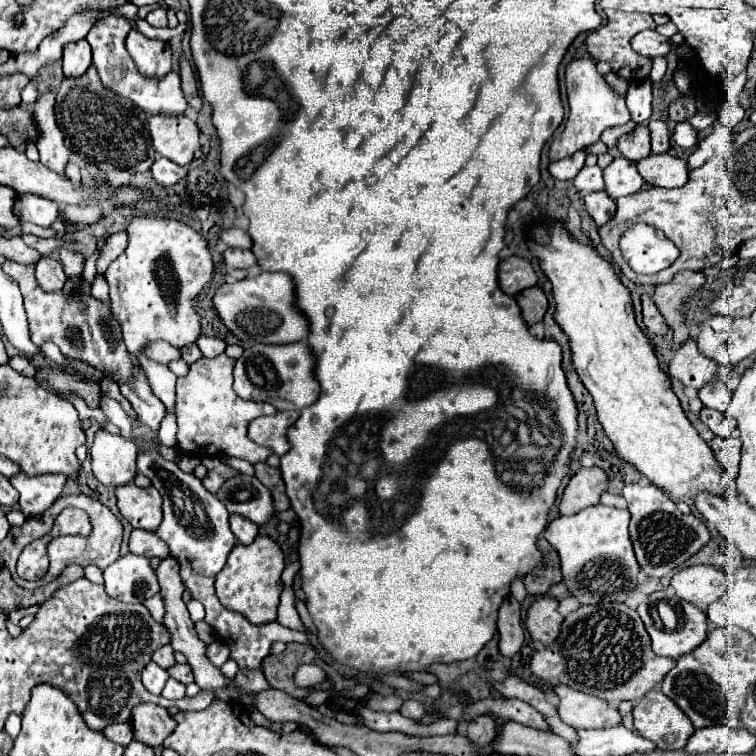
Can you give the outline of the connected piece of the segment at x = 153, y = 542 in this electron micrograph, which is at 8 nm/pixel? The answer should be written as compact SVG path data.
M134 529L130 535L130 551L134 555L142 557L168 557L170 549L168 545L154 533L154 531L144 531L144 529Z

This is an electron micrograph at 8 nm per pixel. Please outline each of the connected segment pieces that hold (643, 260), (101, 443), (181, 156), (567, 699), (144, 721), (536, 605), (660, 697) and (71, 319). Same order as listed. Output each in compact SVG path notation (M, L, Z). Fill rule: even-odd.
M634 225L630 227L622 239L620 249L628 265L636 273L654 275L662 269L670 267L678 259L678 247L664 237L662 231L650 227L650 225Z
M98 431L90 447L92 471L102 485L126 485L136 477L136 445L120 435Z
M154 115L148 117L152 145L158 155L188 165L194 159L194 151L200 147L200 129L186 115Z
M556 685L554 693L560 697L560 719L574 729L602 729L622 721L618 711L598 697L570 689L568 685Z
M140 703L132 709L132 727L138 741L156 749L174 731L176 721L170 717L166 707L154 703Z
M538 597L526 613L526 629L530 637L542 645L554 643L560 633L564 617L558 613L558 601L554 597Z
M650 691L634 705L634 727L658 749L682 749L694 727L662 691Z
M6 261L2 269L20 285L20 293L24 297L24 309L30 321L32 341L36 345L44 345L46 341L52 341L58 345L62 355L70 359L80 359L92 365L94 369L98 369L100 373L104 373L104 377L110 377L112 381L116 381L120 387L120 393L130 401L138 417L148 427L158 431L160 421L166 413L166 407L162 405L162 401L158 401L158 397L154 397L146 381L146 373L142 373L142 369L132 363L130 353L122 341L122 329L118 329L118 319L112 315L110 307L102 303L100 299L92 297L90 293L84 293L78 289L74 291L62 289L52 293L42 291L34 277L36 265L20 265L16 261Z

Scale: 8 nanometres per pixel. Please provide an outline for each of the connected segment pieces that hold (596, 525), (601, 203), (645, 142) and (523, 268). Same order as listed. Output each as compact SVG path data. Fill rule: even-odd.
M594 505L570 517L558 517L546 529L544 537L560 557L562 583L580 605L598 605L604 601L624 603L636 589L640 565L634 557L628 523L628 509Z
M596 191L596 193L588 193L584 197L584 205L588 215L594 219L594 223L598 227L602 227L604 223L608 223L616 211L616 203L614 199L610 199L606 195L606 191Z
M638 125L632 133L620 137L618 149L620 149L620 153L626 159L630 159L634 163L638 163L640 159L648 157L650 155L650 133L648 133L648 127L646 125Z
M508 257L506 261L502 261L498 265L498 285L504 293L508 293L510 297L518 295L522 289L526 287L534 287L538 277L530 265L530 261L522 259L522 257Z

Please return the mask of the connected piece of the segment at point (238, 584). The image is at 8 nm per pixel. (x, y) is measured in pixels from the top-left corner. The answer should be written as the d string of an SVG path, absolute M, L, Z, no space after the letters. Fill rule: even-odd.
M234 513L234 515L230 515L230 525L232 525L232 533L236 535L236 539L242 545L240 543L234 545L234 549L228 555L224 569L218 573L216 595L226 609L242 613L254 625L276 621L280 593L284 587L282 579L280 579L280 575L286 567L284 553L274 539L262 537L262 535L256 537L258 527L252 521L246 521L246 517L240 517L238 513Z

